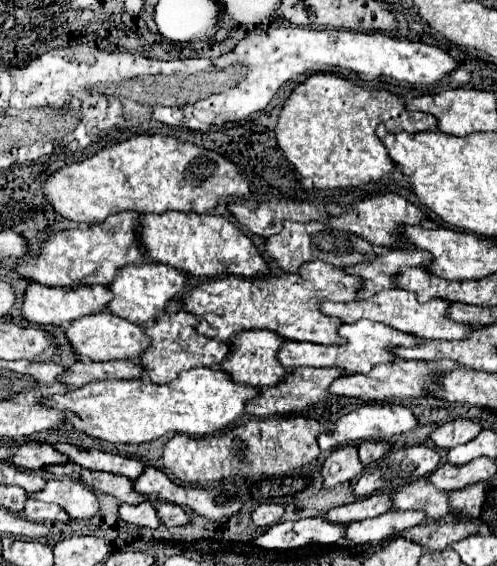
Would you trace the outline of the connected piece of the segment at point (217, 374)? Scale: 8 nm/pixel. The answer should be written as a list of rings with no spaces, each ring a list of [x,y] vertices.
[[[193,368],[189,372],[181,372],[181,376],[169,384],[153,384],[151,380],[97,380],[83,388],[77,388],[67,394],[69,402],[65,406],[65,420],[71,422],[77,430],[101,438],[115,444],[141,444],[151,442],[165,432],[181,432],[189,436],[211,436],[223,432],[229,424],[241,418],[245,412],[245,404],[257,396],[259,388],[249,384],[237,384],[231,376],[227,376],[221,368]]]

